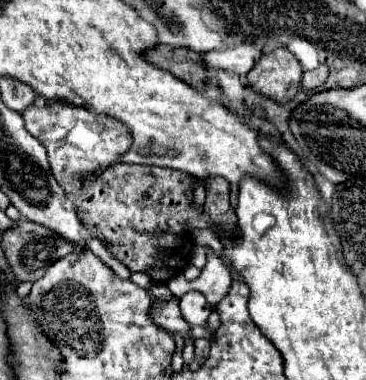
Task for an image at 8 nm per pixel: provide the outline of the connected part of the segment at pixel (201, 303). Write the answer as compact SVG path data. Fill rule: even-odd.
M188 291L182 299L180 299L180 311L182 311L182 317L190 323L190 325L202 325L206 327L206 321L208 321L208 315L210 311L206 311L206 299L202 293L198 291Z

